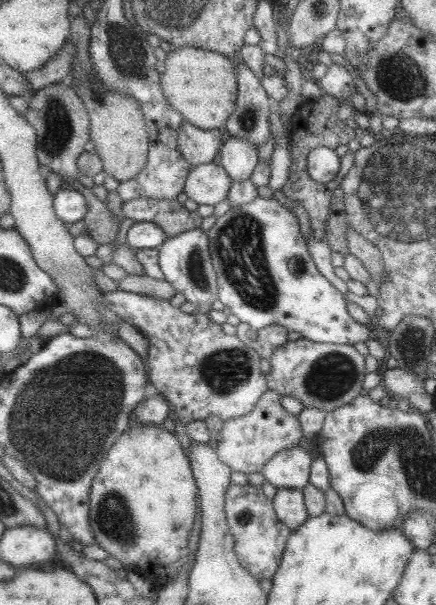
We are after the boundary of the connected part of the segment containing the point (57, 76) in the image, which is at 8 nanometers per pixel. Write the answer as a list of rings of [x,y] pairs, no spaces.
[[[65,41],[60,50],[57,50],[40,68],[32,72],[22,72],[28,81],[31,92],[40,90],[49,84],[63,82],[71,72],[75,54],[75,44]]]

